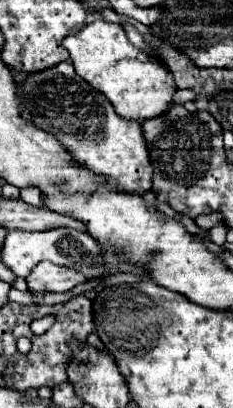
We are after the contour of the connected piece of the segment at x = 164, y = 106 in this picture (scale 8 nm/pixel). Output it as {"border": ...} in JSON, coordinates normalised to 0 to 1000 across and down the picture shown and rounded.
{"border":[[[399,51],[348,76],[279,91],[270,115],[296,125],[330,184],[433,223],[485,252],[502,282],[554,297],[631,297],[700,282],[700,272],[725,272],[742,257],[742,228],[760,223],[760,208],[734,174],[674,140],[631,135],[562,110],[519,61]]]}

